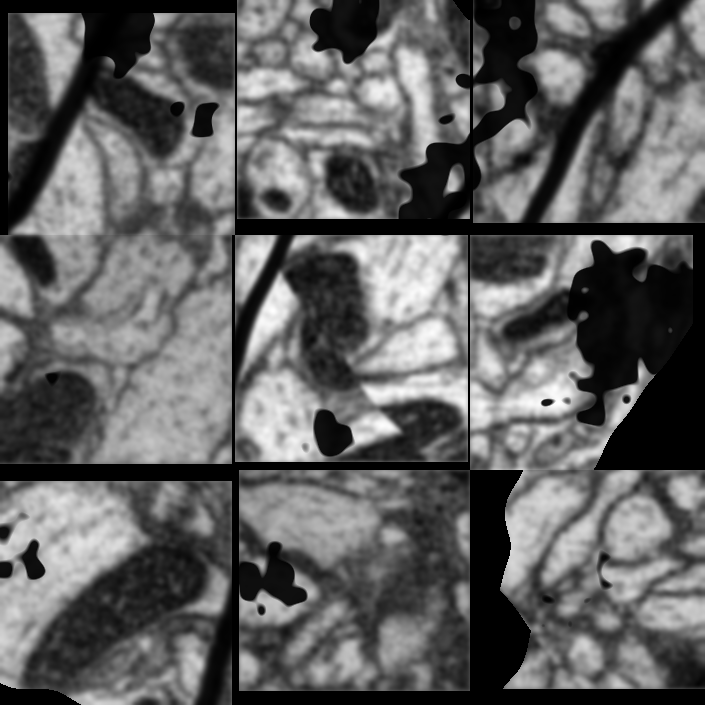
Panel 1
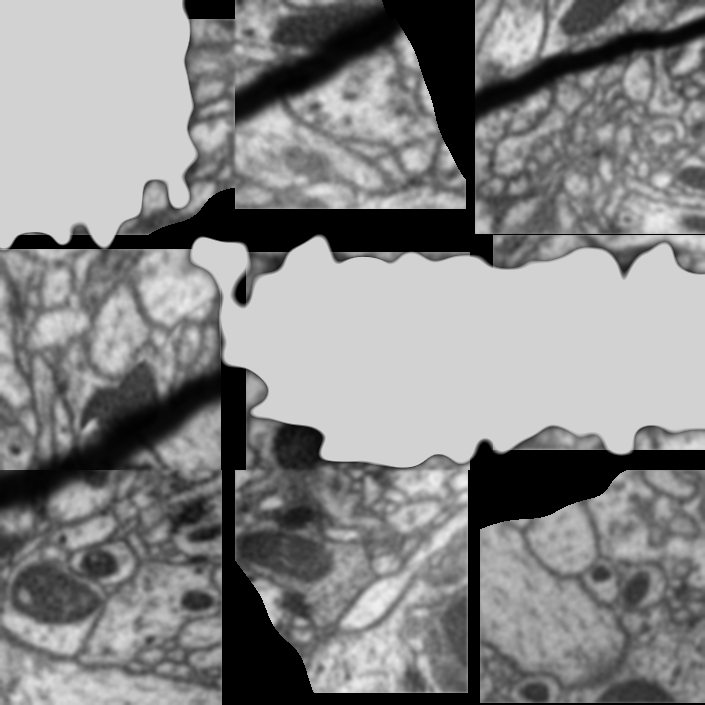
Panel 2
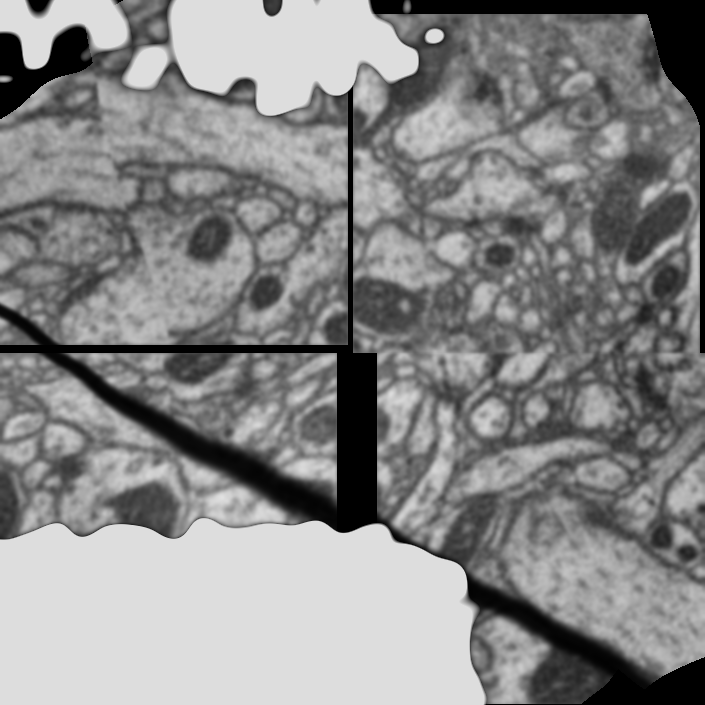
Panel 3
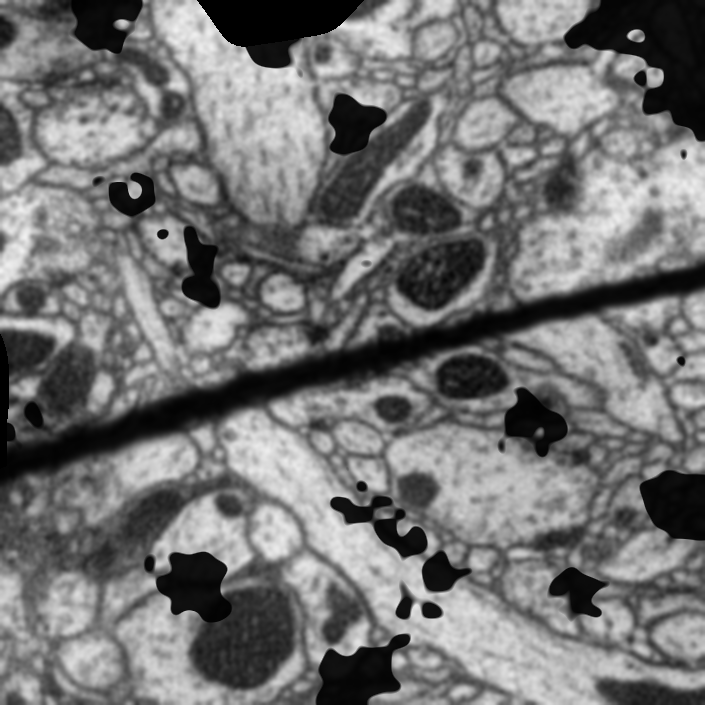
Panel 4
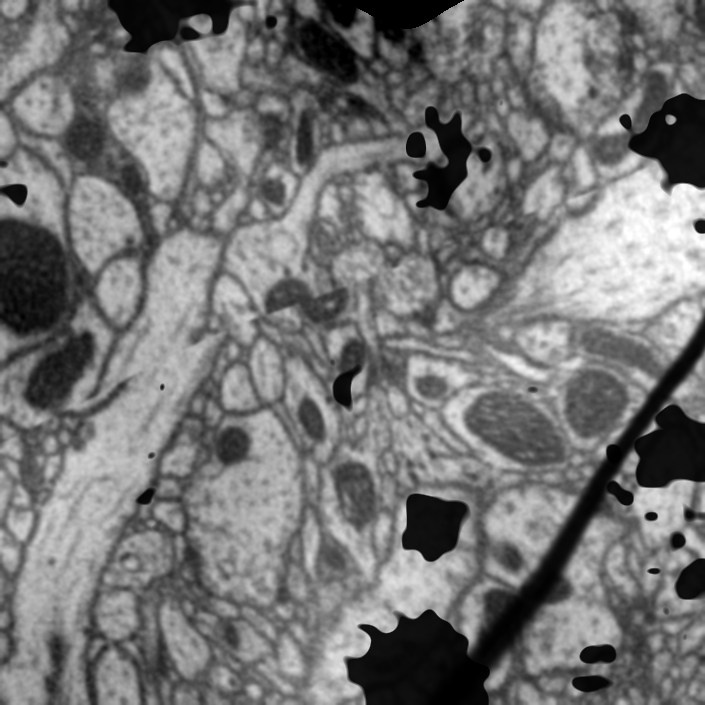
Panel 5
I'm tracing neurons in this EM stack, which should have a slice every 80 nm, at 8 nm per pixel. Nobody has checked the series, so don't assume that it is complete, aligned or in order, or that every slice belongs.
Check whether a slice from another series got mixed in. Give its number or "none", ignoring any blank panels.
1

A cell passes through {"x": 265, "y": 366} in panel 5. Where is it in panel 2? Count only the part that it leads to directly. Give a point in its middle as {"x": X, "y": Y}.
{"x": 207, "y": 631}

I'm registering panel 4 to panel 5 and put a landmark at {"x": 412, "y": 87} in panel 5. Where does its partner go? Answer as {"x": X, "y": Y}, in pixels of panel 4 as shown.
{"x": 87, "y": 286}

